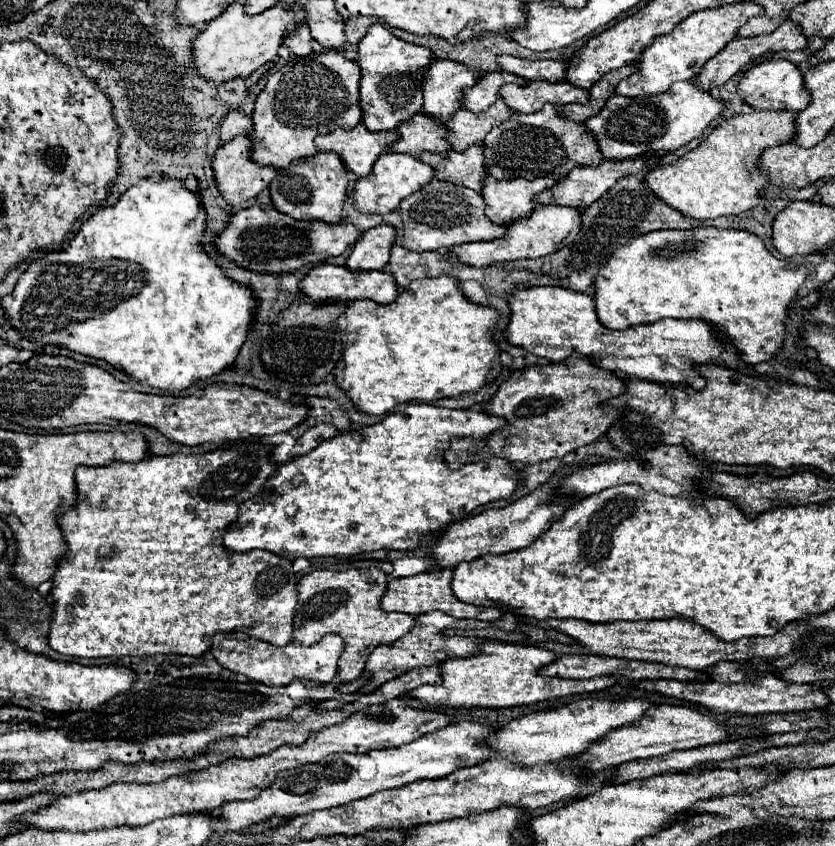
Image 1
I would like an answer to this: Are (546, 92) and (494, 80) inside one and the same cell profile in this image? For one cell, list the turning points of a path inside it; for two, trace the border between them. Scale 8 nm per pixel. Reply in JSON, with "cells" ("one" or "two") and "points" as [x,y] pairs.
{"cells":"two","points":[[498,98],[498,92],[501,90],[501,87],[505,83],[511,82],[516,83],[517,85],[525,86],[528,82]]}

